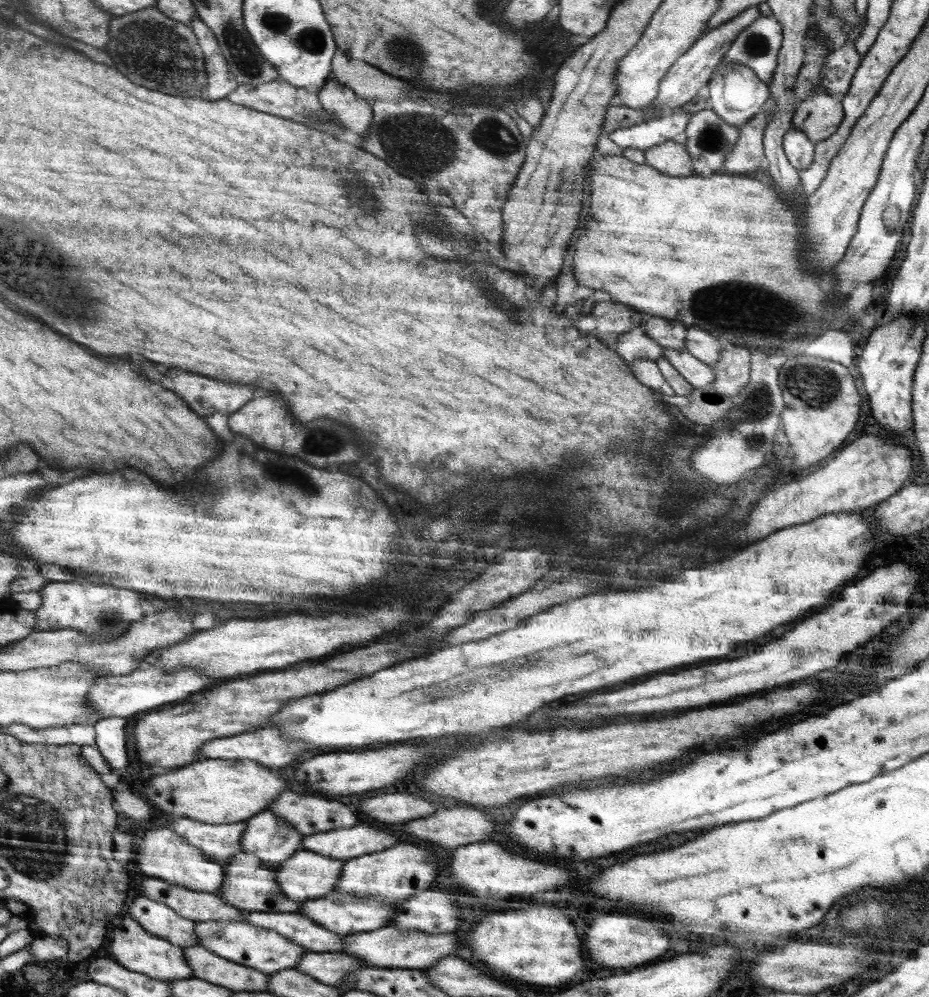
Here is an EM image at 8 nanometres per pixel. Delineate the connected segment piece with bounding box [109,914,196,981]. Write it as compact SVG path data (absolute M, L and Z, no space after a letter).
M128 914L119 916L119 920L114 920L114 927L112 927L111 931L110 956L124 968L165 981L196 977L194 975L194 967L190 965L190 960L187 960L186 951L181 946L170 944L167 940L146 932Z

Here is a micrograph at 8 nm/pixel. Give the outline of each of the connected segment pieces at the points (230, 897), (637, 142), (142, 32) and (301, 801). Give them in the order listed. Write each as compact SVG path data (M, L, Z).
M240 851L226 865L226 878L222 888L218 890L220 897L224 897L224 901L228 901L230 905L250 912L299 912L303 909L303 902L292 901L279 888L274 866L264 866L258 856Z
M674 111L668 116L657 116L646 122L640 122L630 128L619 128L608 133L608 138L620 148L649 148L664 144L669 138L680 138L685 132L691 117Z
M156 6L112 20L112 44L108 44L108 56L124 76L132 76L132 80L144 84L144 88L156 88L158 92L172 96L204 98L206 57L194 29L169 17Z
M284 792L274 804L266 808L279 813L288 825L295 826L304 837L322 832L353 828L358 825L358 816L338 800Z

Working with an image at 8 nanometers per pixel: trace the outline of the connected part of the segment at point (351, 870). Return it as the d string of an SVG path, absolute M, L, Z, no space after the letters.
M400 844L370 855L347 859L336 886L340 894L354 894L364 899L378 899L388 903L406 901L424 892L440 874L440 864L434 862L432 852L418 844Z

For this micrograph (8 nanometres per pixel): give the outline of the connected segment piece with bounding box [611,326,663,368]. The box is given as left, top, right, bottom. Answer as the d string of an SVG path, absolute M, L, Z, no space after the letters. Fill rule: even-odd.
M642 326L634 327L631 331L620 335L616 345L611 346L611 349L619 354L628 368L638 359L657 361L663 357L662 347L646 334Z

